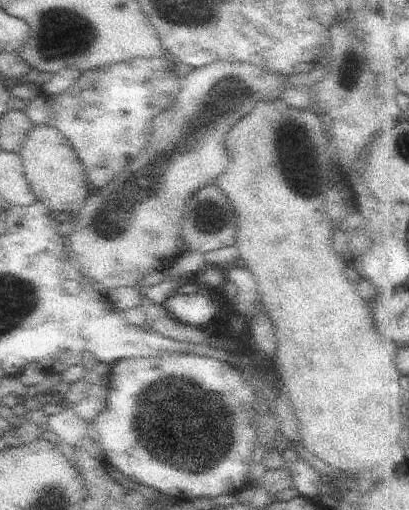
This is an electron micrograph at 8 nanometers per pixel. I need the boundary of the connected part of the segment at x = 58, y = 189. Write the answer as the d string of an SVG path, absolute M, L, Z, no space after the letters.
M49 124L34 126L29 130L23 149L19 153L22 155L23 167L37 201L52 212L59 210L77 215L92 196L95 187L90 182L85 166L79 159L78 153L75 153L71 142Z

